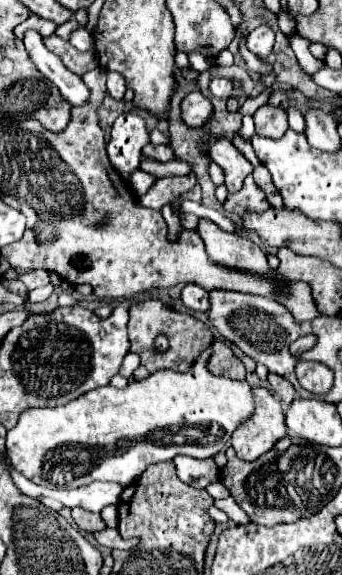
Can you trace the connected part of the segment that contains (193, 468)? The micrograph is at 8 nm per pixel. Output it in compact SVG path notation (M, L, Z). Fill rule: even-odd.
M175 457L177 475L181 481L189 483L191 487L205 489L213 483L213 475L219 475L219 467L213 459L193 459L193 457Z

